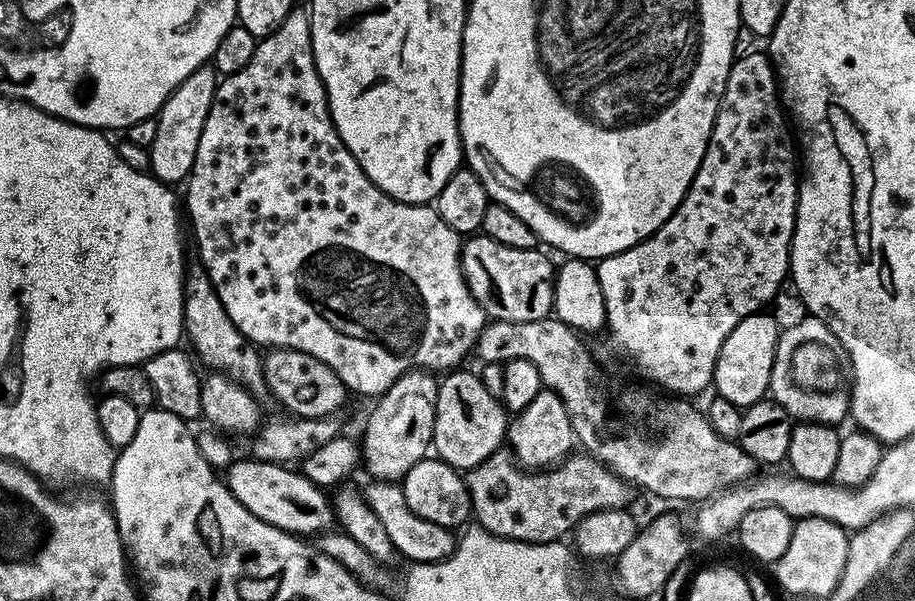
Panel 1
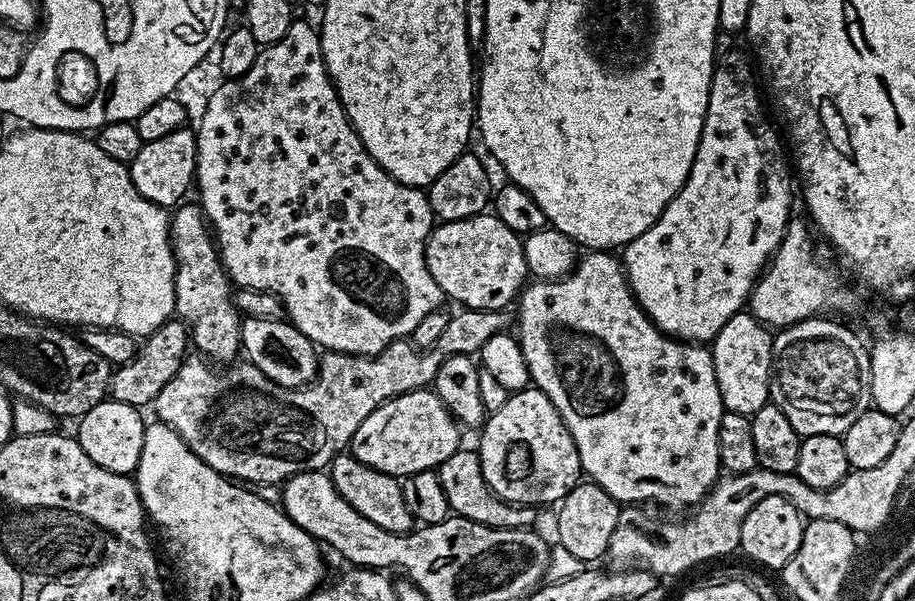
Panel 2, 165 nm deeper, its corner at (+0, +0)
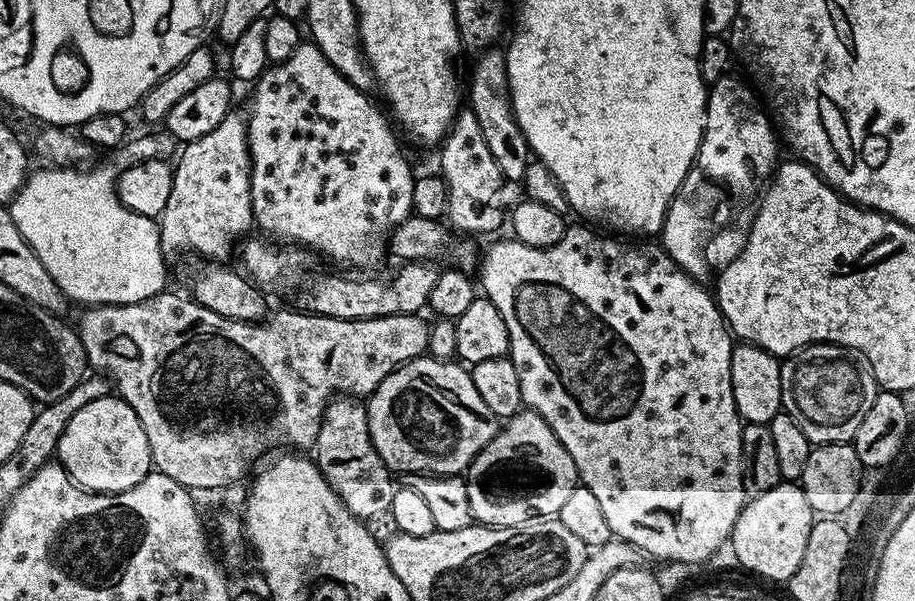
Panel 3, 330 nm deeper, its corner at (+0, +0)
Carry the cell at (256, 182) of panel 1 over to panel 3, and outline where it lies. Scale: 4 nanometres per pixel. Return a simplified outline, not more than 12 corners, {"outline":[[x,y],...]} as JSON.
{"outline":[[301,42],[246,111],[252,223],[372,270],[413,215],[385,113]]}

